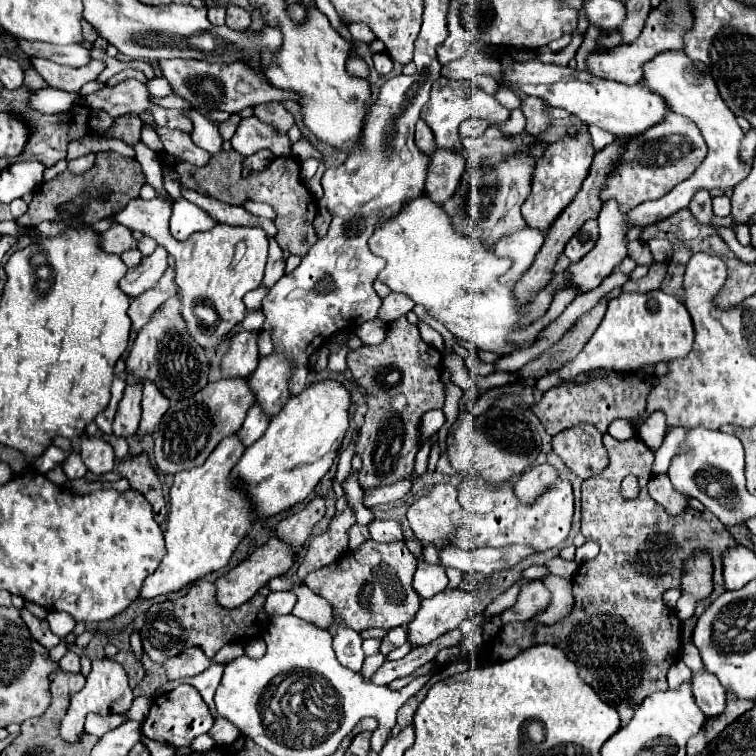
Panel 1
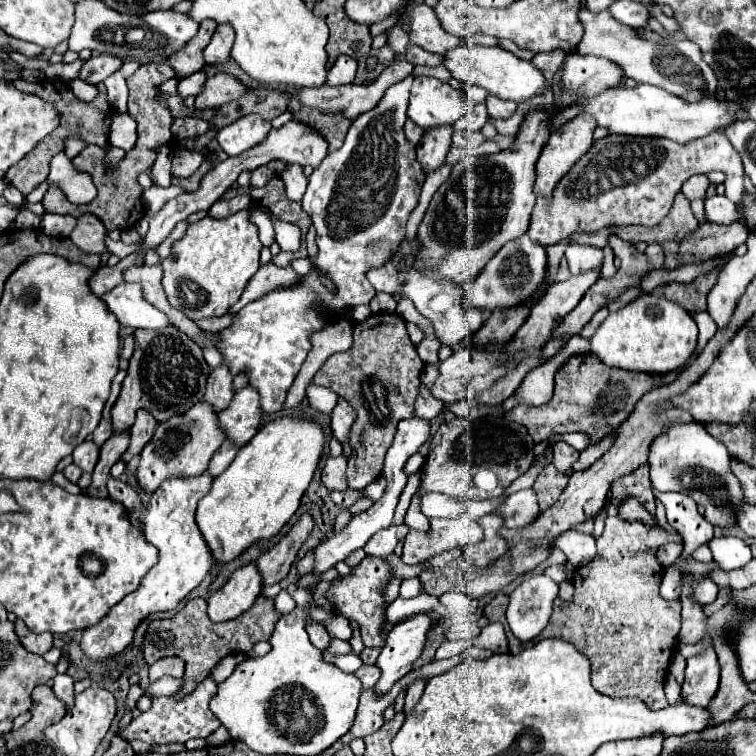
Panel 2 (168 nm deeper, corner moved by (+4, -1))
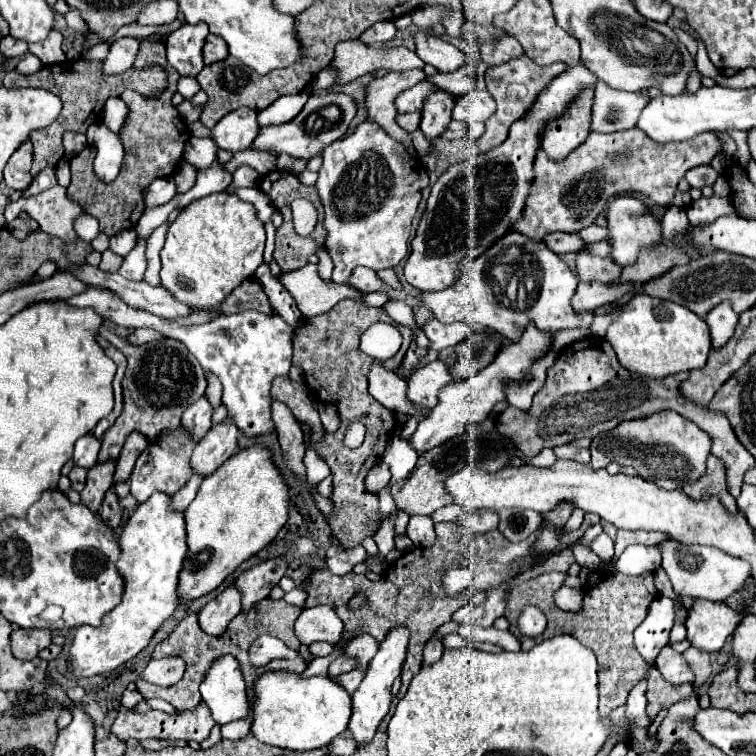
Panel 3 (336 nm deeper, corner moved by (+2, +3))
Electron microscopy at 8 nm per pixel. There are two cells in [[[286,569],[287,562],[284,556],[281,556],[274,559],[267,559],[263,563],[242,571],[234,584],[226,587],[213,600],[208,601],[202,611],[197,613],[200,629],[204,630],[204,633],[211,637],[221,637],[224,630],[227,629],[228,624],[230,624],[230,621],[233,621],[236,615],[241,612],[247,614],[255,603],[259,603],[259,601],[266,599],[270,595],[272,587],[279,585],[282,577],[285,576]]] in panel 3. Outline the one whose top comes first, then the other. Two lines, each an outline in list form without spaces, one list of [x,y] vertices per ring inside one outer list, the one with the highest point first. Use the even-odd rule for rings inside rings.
[[[281,556],[267,559],[263,563],[242,571],[234,583],[241,595],[241,612],[247,614],[255,603],[266,599],[272,587],[279,585],[286,574],[286,569],[287,562],[284,556]]]
[[[234,584],[229,585],[208,601],[202,611],[198,612],[198,625],[211,637],[221,637],[230,621],[241,613],[241,595]]]

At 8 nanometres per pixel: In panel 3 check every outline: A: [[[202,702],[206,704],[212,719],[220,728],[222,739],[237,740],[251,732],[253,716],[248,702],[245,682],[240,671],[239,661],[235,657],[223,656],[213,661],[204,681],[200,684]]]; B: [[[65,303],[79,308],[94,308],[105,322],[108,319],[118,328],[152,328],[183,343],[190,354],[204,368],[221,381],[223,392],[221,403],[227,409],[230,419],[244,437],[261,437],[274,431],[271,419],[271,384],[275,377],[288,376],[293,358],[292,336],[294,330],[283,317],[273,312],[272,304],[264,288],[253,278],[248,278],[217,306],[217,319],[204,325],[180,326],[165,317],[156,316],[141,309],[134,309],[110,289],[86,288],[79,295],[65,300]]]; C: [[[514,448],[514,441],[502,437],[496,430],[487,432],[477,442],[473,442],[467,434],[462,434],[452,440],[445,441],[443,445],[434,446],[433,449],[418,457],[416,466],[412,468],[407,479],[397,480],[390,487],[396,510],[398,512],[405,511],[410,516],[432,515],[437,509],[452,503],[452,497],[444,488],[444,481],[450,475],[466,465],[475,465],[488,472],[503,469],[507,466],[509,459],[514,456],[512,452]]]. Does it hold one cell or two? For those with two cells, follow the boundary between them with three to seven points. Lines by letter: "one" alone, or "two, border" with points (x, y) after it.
A: two, border (249, 714), (247, 717), (230, 720), (221, 726)
B: two, border (273, 314), (248, 309), (219, 316)
C: one

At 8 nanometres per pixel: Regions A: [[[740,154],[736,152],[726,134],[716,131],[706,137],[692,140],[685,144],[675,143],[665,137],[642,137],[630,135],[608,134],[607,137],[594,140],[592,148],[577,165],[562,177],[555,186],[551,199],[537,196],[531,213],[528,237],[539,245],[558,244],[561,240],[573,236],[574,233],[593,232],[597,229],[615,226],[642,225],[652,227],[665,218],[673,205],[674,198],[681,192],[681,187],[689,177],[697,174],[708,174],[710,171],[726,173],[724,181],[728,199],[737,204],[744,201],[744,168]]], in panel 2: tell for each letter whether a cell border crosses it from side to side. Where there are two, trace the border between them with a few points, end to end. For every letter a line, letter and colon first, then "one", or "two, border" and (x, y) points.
A: one

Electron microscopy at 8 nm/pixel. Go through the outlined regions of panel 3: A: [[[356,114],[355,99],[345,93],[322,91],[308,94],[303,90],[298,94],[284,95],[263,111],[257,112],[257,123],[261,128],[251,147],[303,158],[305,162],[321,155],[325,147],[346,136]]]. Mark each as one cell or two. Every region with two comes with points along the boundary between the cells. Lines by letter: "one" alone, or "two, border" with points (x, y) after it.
A: two, border (309, 94), (301, 109), (289, 121), (261, 128)

